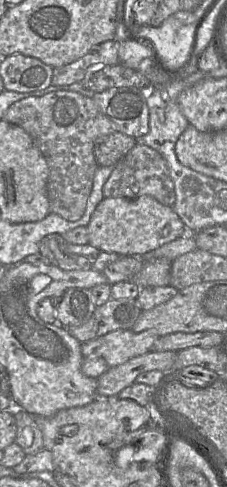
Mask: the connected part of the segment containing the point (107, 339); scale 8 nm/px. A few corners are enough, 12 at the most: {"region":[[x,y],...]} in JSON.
{"region":[[119,329],[83,342],[110,368],[151,351],[154,331]]}

